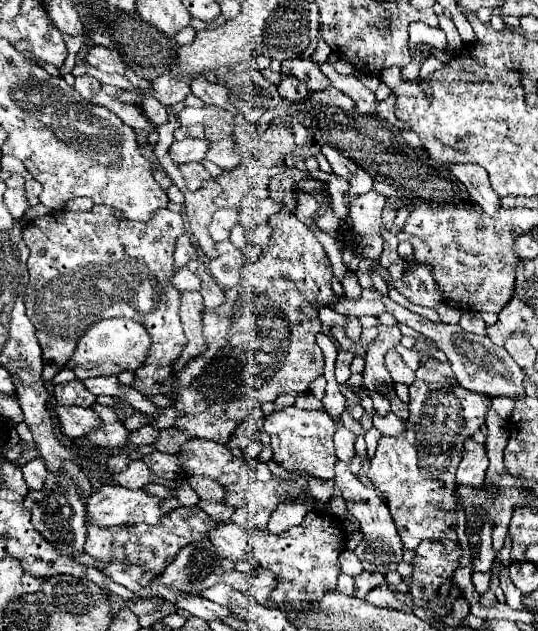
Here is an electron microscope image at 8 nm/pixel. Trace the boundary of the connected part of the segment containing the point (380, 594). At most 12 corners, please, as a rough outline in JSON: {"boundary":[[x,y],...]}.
{"boundary":[[387,584],[375,586],[365,600],[379,608],[403,610]]}

